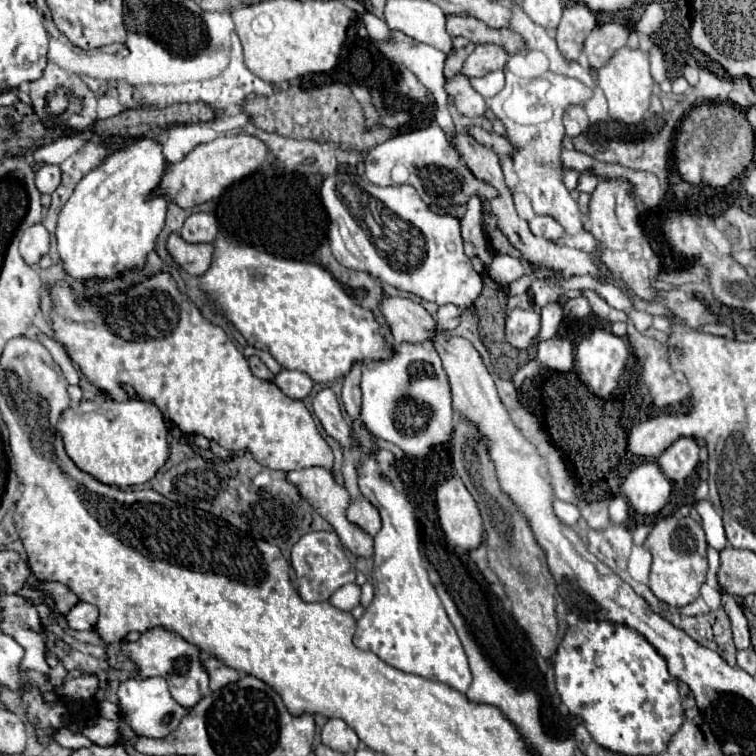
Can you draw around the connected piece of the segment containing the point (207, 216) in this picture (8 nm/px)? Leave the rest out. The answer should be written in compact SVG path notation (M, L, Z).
M193 213L187 217L181 237L187 243L211 243L219 233L219 225L213 213Z

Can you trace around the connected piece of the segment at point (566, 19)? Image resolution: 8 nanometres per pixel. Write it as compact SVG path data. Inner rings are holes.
M575 3L563 11L563 19L557 27L557 45L567 59L579 59L583 41L595 25L595 15L581 3Z

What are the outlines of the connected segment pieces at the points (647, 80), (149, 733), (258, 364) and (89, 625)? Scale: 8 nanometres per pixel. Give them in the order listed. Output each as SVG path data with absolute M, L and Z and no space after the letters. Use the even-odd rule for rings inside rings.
M629 45L617 49L609 63L599 69L597 83L605 91L605 97L609 101L609 115L613 119L623 121L627 125L643 121L653 93L653 77L649 73L649 59L641 49L631 49Z
M159 677L153 679L129 679L119 685L119 701L121 701L121 717L139 737L165 739L171 731L177 729L177 723L185 717L187 709L183 709L169 693L167 683Z
M249 357L249 367L251 367L253 375L259 377L259 379L267 379L267 381L271 381L271 379L275 377L275 375L265 367L265 363L263 363L259 357Z
M81 601L67 613L65 619L67 619L67 625L71 629L79 629L79 631L93 629L97 623L97 607Z

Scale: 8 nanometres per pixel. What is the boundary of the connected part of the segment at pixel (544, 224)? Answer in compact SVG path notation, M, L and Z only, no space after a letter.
M545 215L533 217L529 221L529 229L533 235L545 237L545 239L559 239L563 235L563 227L553 217L545 217Z

